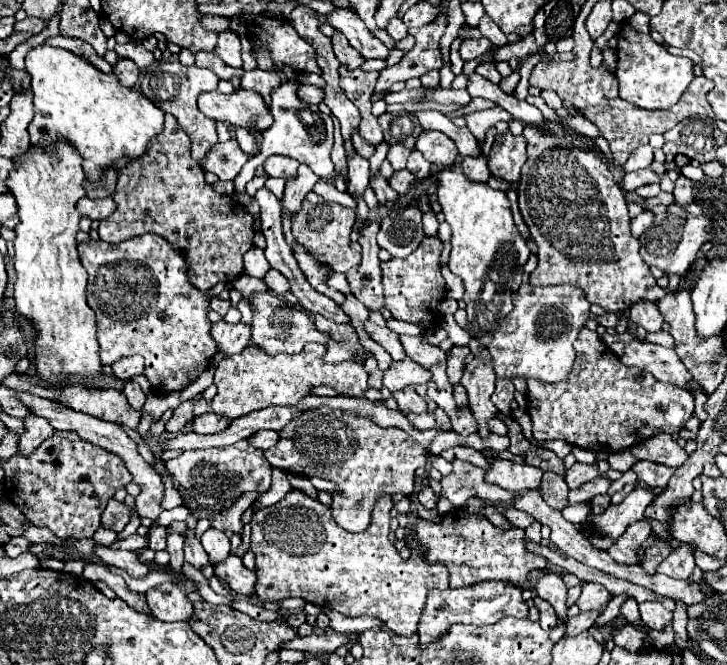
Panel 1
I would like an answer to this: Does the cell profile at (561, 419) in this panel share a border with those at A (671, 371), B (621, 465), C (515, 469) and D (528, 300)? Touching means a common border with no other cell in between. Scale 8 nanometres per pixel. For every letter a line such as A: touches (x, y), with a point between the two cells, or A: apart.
A: touches (651, 374)
B: touches (619, 452)
C: apart
D: touches (569, 370)

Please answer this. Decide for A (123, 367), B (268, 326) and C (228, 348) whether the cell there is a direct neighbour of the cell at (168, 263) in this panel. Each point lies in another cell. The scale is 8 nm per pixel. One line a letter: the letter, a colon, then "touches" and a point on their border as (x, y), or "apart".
A: touches (132, 355)
B: apart
C: touches (213, 338)

